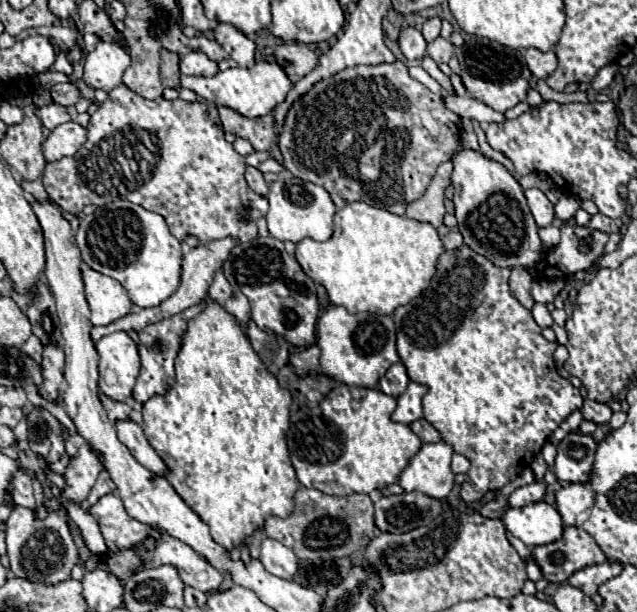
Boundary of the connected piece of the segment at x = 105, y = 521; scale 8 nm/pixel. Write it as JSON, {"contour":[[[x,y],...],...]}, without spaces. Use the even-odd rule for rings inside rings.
{"contour":[[[117,495],[101,497],[89,513],[97,519],[99,529],[105,537],[105,543],[111,549],[127,549],[139,545],[151,531],[149,525],[143,525],[127,515],[123,501]]]}

